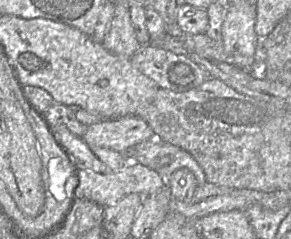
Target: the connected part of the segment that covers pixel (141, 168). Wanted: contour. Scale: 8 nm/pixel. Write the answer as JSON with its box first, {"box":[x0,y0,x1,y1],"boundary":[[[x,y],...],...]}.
{"box":[77,162,168,208],"boundary":[[[128,162],[122,169],[109,174],[82,169],[79,180],[77,198],[88,199],[103,208],[115,205],[130,193],[147,196],[168,185],[156,171],[137,162]]]}

